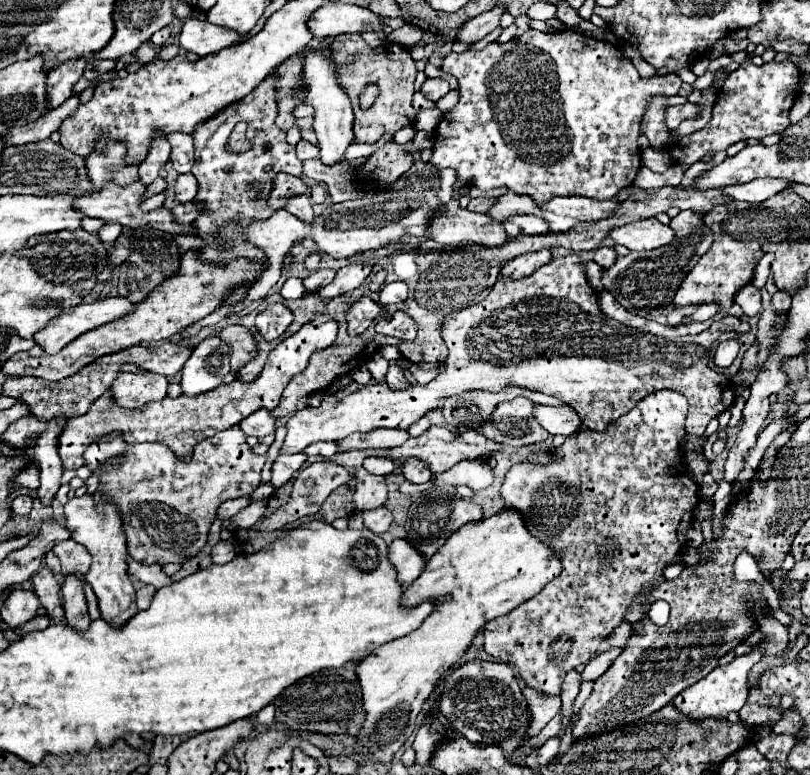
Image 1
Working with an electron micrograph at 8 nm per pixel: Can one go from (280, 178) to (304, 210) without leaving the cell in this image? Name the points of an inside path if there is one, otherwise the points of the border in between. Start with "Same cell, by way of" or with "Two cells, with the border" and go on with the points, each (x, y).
Two cells, with the border (284, 208), (287, 197), (309, 193)

